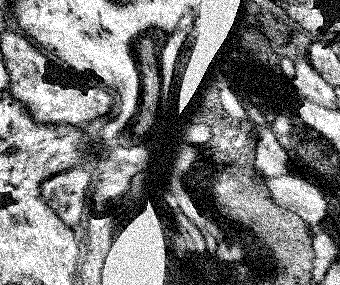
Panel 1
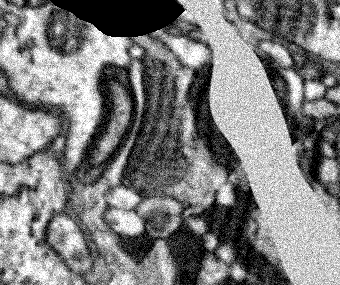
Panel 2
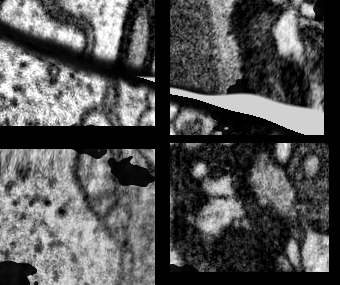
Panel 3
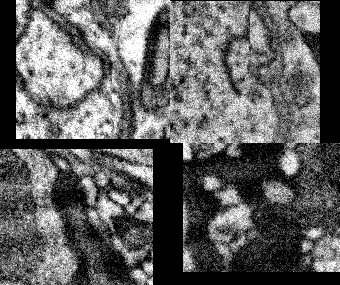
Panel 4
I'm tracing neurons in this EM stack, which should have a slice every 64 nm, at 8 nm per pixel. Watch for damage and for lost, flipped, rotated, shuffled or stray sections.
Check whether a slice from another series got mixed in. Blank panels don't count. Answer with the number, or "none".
none

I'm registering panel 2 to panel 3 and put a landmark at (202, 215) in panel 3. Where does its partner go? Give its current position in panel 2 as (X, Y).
(208, 273)

